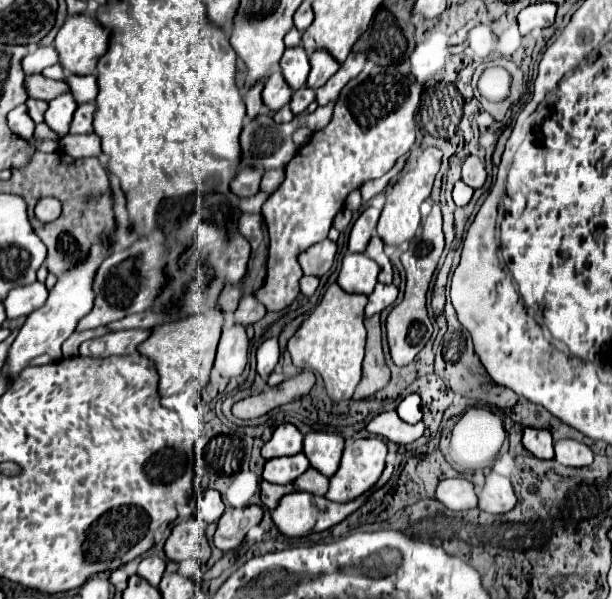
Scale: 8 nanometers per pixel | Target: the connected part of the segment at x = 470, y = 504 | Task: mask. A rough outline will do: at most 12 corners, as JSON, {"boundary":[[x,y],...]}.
{"boundary":[[462,478],[438,482],[434,498],[448,510],[478,506],[474,486]]}

